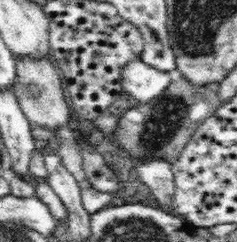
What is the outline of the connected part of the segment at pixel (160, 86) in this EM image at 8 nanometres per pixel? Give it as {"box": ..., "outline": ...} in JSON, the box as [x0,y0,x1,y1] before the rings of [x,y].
{"box":[124,60,177,104],"outline":[[[142,60],[129,63],[124,73],[124,91],[134,96],[140,104],[151,102],[162,95],[177,77],[175,71],[159,70]]]}

